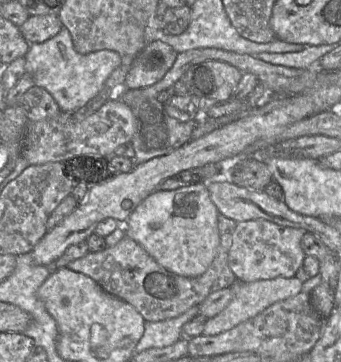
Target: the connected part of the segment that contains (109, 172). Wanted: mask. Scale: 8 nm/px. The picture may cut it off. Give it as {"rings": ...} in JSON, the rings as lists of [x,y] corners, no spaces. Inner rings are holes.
{"rings":[[[76,156],[64,162],[66,174],[76,182],[85,182],[90,188],[113,178],[117,172],[109,163],[109,157]]]}

